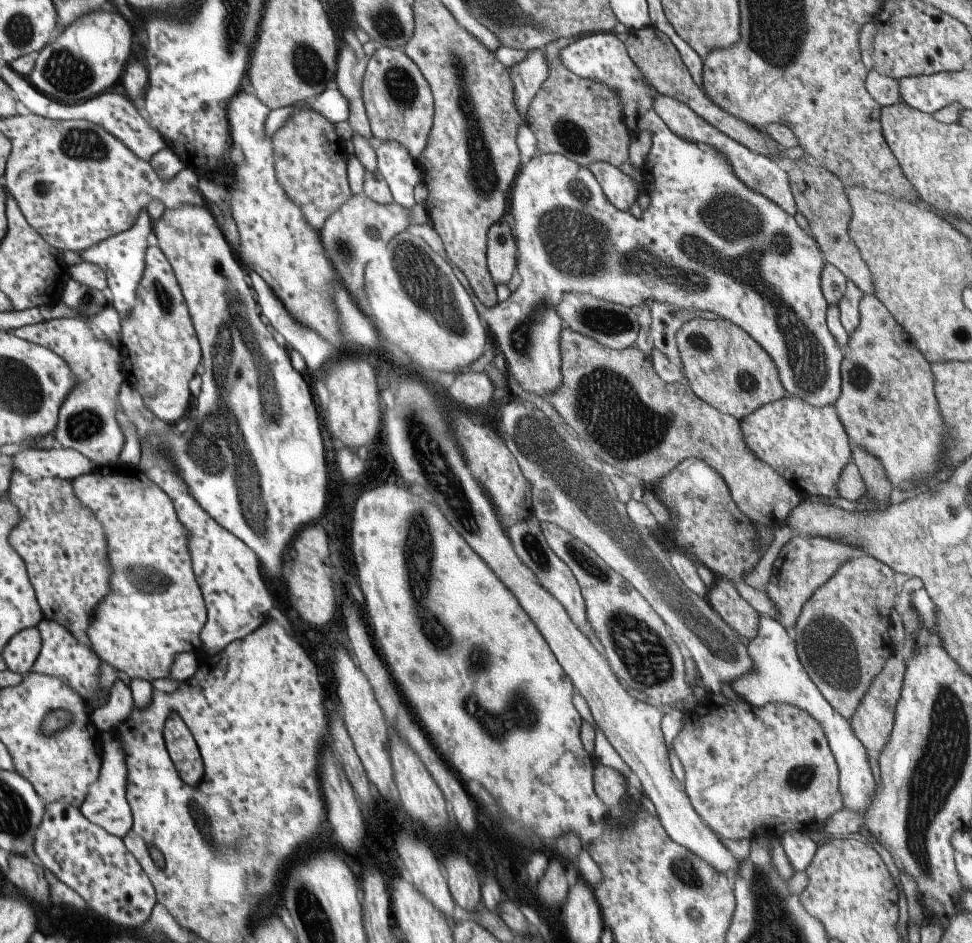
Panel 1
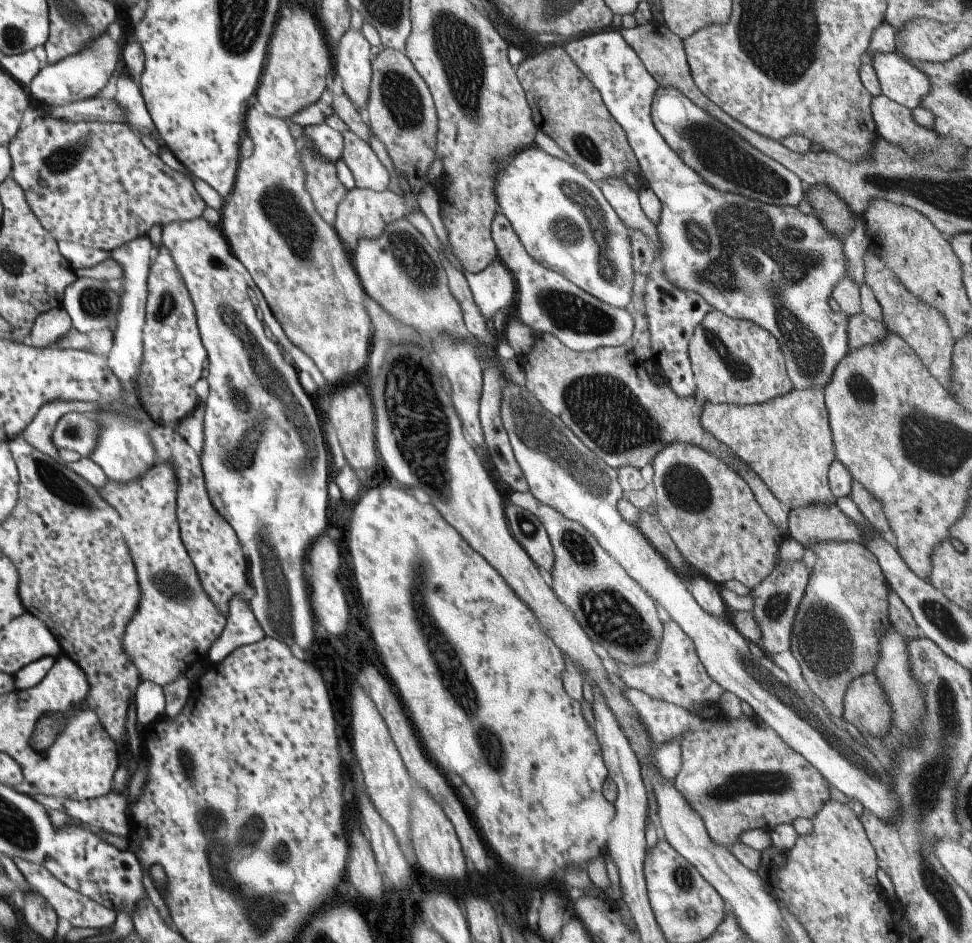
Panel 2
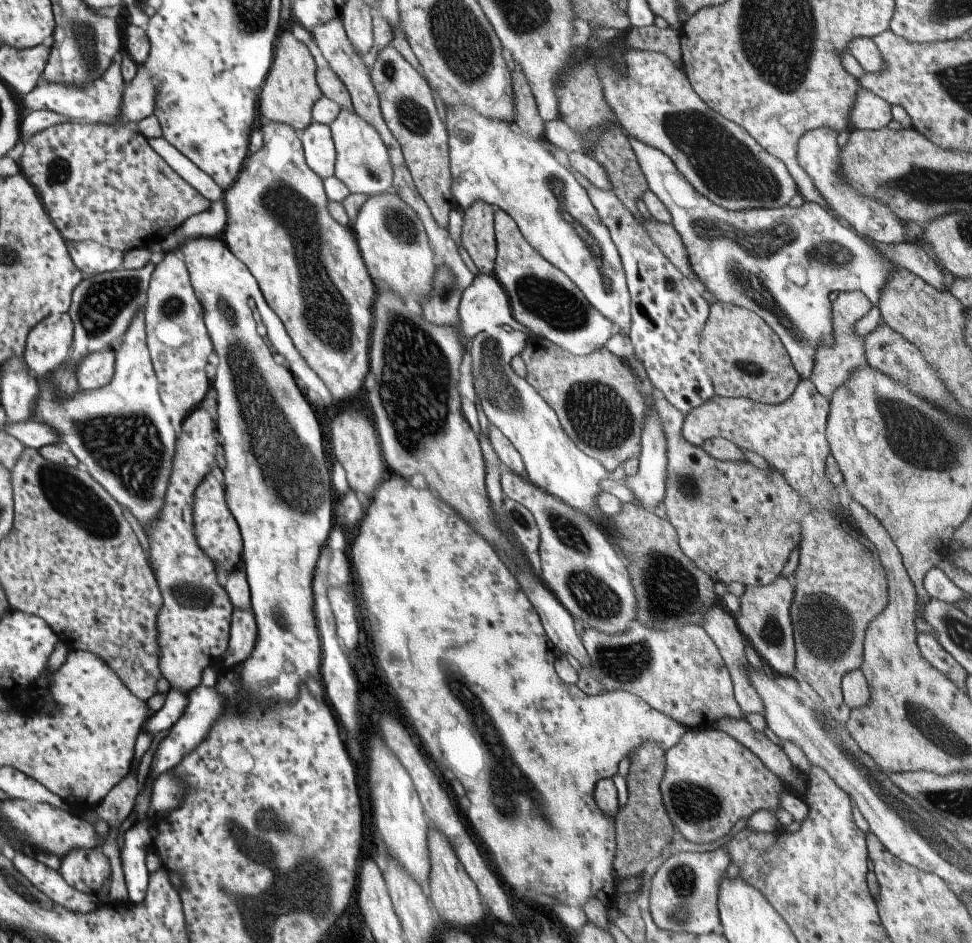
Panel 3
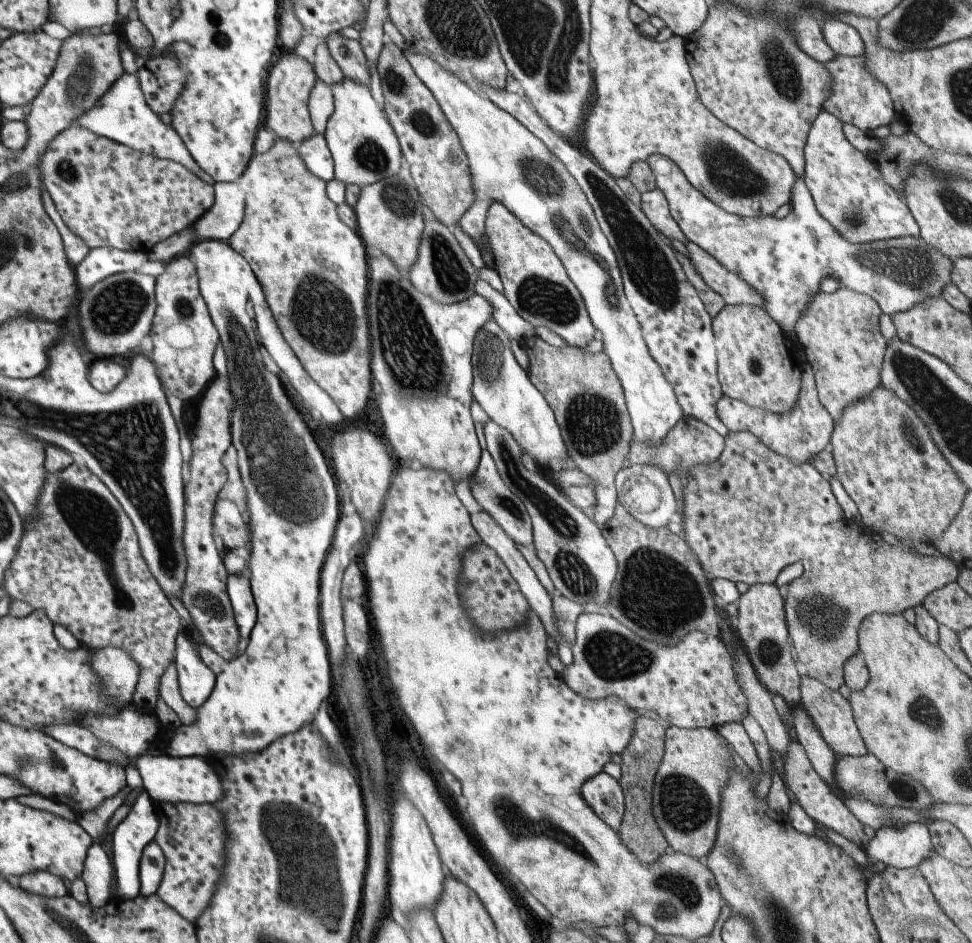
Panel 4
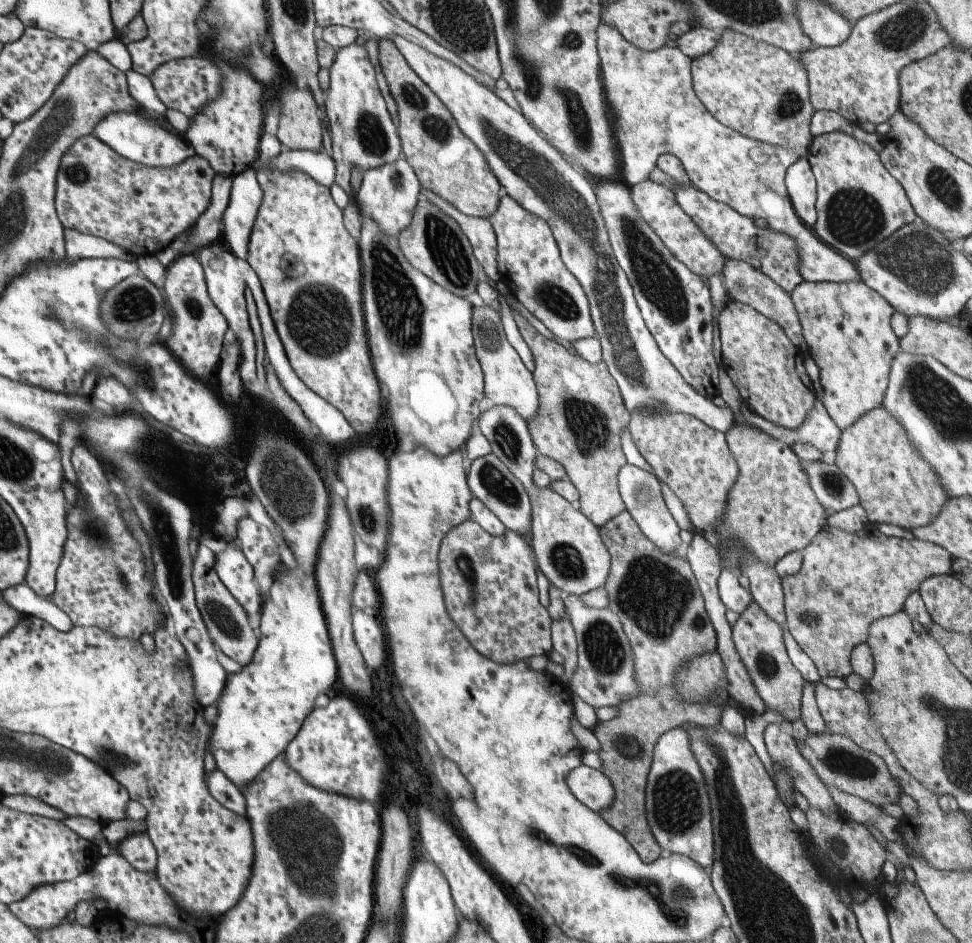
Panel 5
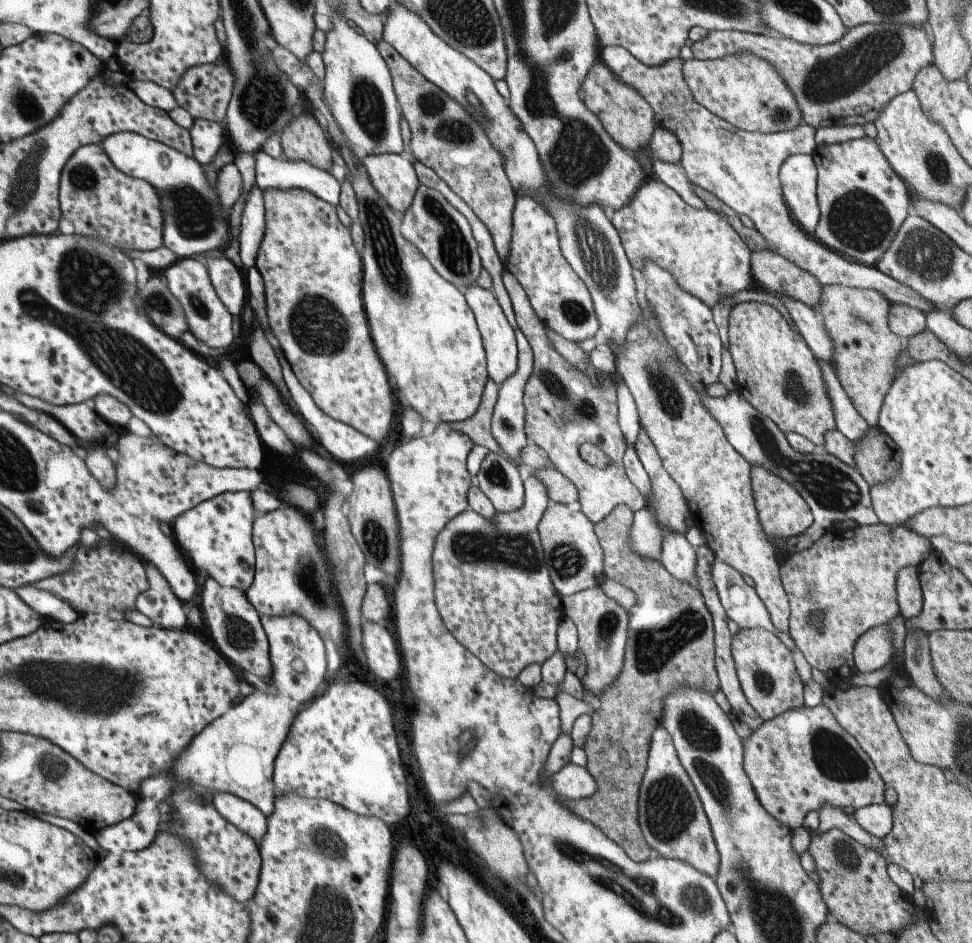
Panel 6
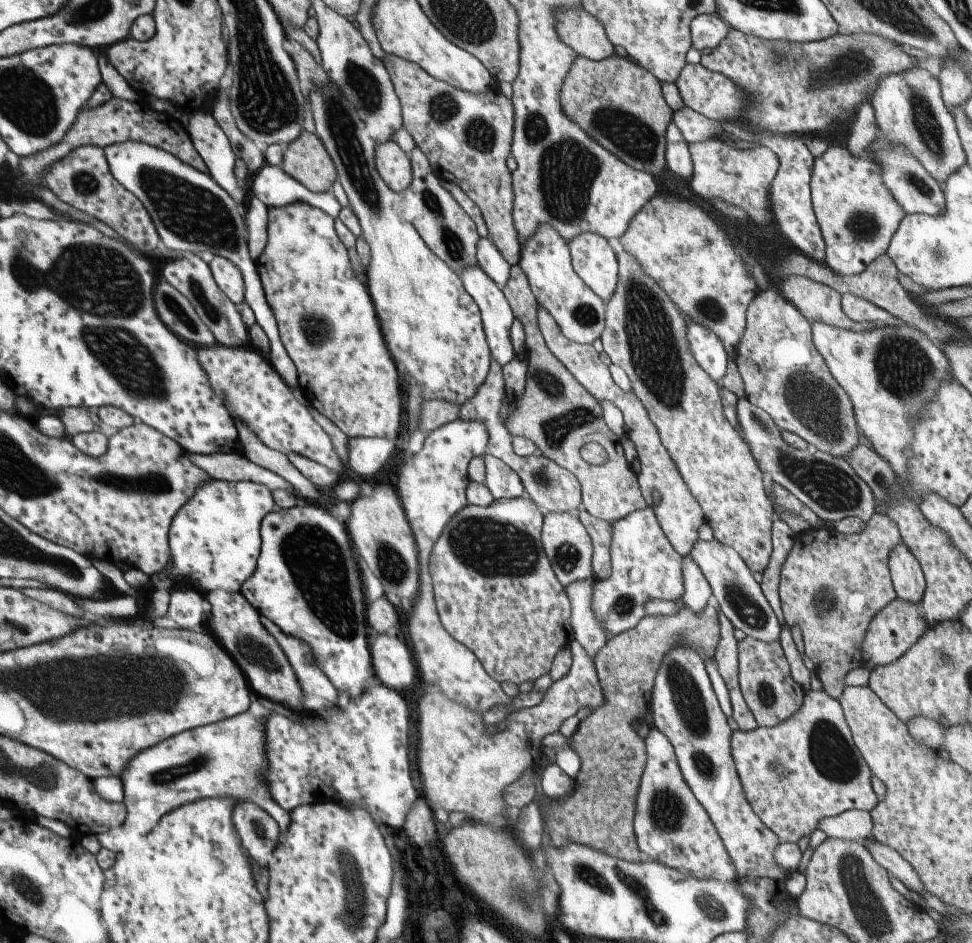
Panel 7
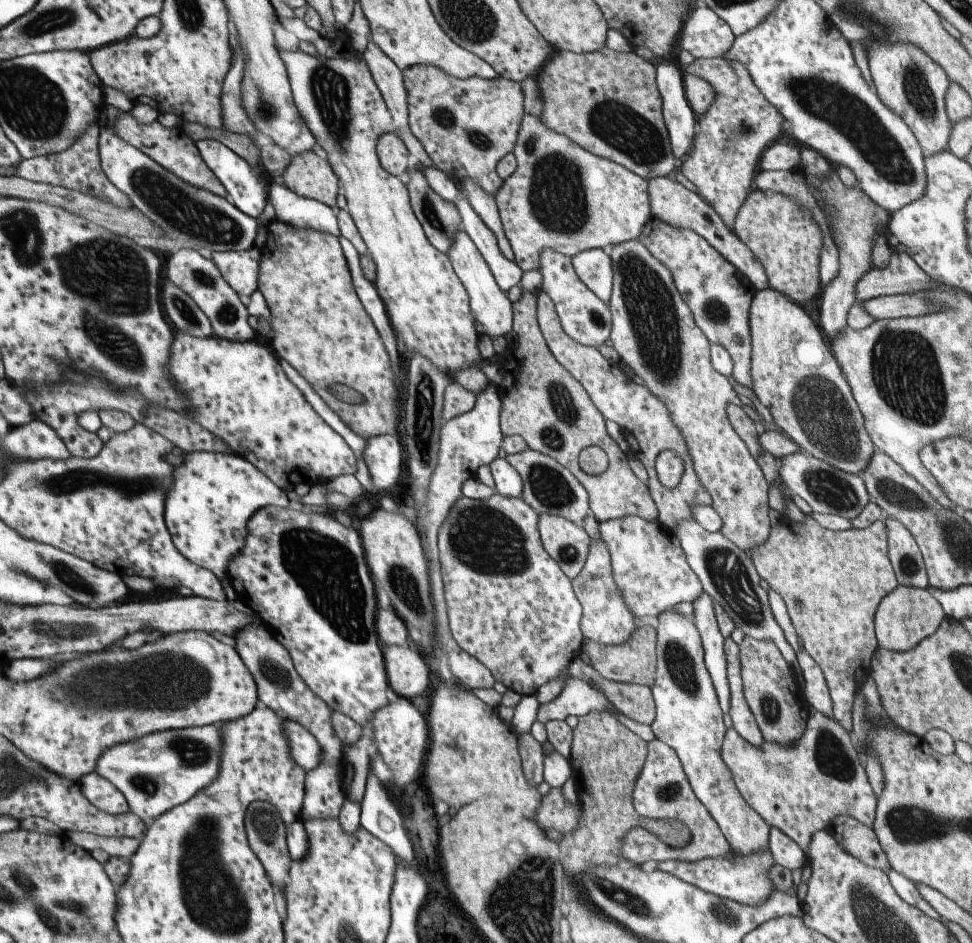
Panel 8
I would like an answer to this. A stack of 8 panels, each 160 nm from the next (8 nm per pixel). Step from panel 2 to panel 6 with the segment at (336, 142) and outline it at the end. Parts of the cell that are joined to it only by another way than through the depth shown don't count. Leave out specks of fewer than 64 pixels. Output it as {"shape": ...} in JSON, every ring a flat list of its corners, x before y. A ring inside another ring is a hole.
{"shape":[[264,149,258,150,255,154,257,156,257,186,263,192,268,190,308,190,311,194,315,194,317,198,322,198,333,206,340,206,342,184,339,184,339,180,331,172,321,170,321,168,317,168,307,161,287,160,285,157,281,159,273,158]]}

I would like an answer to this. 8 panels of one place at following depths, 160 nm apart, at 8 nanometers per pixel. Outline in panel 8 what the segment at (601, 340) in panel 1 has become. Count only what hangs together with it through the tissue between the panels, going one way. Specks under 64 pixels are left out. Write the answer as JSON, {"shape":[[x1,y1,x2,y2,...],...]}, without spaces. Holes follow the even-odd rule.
{"shape":[[541,249,536,270,541,277,539,291,548,294,551,299,563,332,583,346,597,347,603,344,610,333,609,307,579,280,570,257,553,249]]}

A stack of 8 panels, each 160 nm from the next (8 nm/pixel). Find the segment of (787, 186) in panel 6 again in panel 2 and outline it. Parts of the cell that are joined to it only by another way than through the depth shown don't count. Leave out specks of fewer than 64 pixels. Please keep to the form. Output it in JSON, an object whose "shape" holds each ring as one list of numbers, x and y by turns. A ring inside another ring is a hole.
{"shape":[[607,28,601,31,596,31,595,33,587,33,562,42,562,47,570,56,570,59,575,62,575,66,578,66,578,69,587,77,587,80,592,82,592,85,600,92,605,108,626,134,627,142,629,143,638,164,639,178,647,182,651,192,655,193,655,196,660,202,660,215,658,221,654,224,654,227,655,230,658,231,659,243,658,249,656,250,656,257,662,264,662,274,664,277,668,279,672,285,678,287,679,290,691,291,698,294,711,309,722,312,732,319,751,321,753,324,760,326,763,330,766,330,771,334,782,350,785,370,793,389,823,390,824,386,829,382,832,372,838,365,838,362,849,352,849,348,846,344,846,320,848,318,841,312,833,312,829,308,827,302,827,299,830,298,830,292,833,285,841,277,847,276,847,269,844,268,844,262,842,259,841,238,829,235,813,212,802,214,797,207,789,205,768,205,735,193,720,193,717,189,713,189,711,185,704,183,702,178,695,174,693,169,690,169,690,166,687,166,680,160,677,153,665,142,665,140,663,140,663,137,657,132,657,130,655,130,650,117,650,108,652,106,655,91,659,84,657,84,655,79,645,70,645,67,639,60,636,52,626,45,623,37,619,34,619,30]]}

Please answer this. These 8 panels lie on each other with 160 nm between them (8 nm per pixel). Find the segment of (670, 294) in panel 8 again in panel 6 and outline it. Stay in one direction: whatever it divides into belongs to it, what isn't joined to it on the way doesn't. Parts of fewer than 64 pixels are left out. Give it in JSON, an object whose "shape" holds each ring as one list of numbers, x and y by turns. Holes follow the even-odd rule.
{"shape":[[646,302,645,308,639,307,639,312,641,312,641,318,633,326,629,326,629,330,625,332,625,340,617,350,609,342,605,342,613,357,615,374,623,380,629,389,633,401,635,401,639,424,643,426,651,444,655,446,662,468,665,468,667,474,673,478,673,482,679,486,683,498,687,500,692,526,695,526,703,534,706,545,716,558,729,564,739,574,751,578,753,590,757,592,759,600,767,608,771,624,779,632,786,633,788,632,790,608,785,591,781,586,779,564,777,564,772,544,767,540,765,532,761,530,761,522,755,512,755,500,753,490,751,490,751,466,727,442,719,422,715,418,711,418,713,414,709,414,701,406,699,396,695,392,696,386,687,380,687,372,685,372,683,364,679,362,674,348,665,342,667,338,663,338,663,334,659,330,653,308]]}

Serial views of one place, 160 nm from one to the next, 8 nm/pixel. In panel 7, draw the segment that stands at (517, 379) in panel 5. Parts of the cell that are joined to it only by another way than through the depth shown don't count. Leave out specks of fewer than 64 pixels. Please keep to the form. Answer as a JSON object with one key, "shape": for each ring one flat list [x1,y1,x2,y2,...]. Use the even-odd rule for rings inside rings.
{"shape":[[477,264,473,267,463,269,459,272,458,276,465,292,467,292,477,305,490,356,502,368,503,365,511,362,511,360,516,357,509,338,510,326,514,319,509,303,503,296,503,293,495,286,495,283,479,268,479,266,477,266]]}

